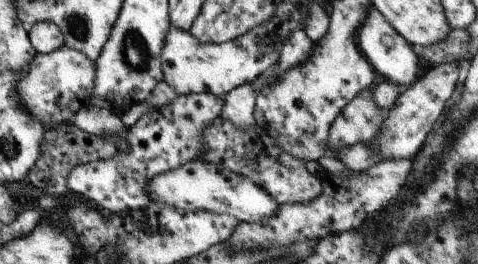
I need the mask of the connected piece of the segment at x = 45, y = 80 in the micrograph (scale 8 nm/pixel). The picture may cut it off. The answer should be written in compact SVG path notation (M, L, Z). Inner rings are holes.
M63 45L51 54L37 53L25 72L17 76L17 96L21 96L21 106L31 116L37 116L37 120L45 120L45 124L55 130L56 127L72 122L80 108L91 105L96 72L96 62L89 60L83 52Z

